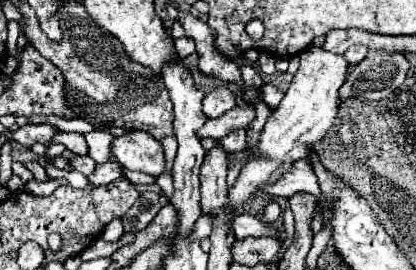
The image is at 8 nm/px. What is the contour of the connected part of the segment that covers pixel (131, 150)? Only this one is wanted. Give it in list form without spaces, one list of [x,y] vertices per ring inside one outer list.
[[[128,131],[122,137],[114,137],[112,155],[130,171],[142,171],[152,177],[164,171],[162,145],[146,131]]]

